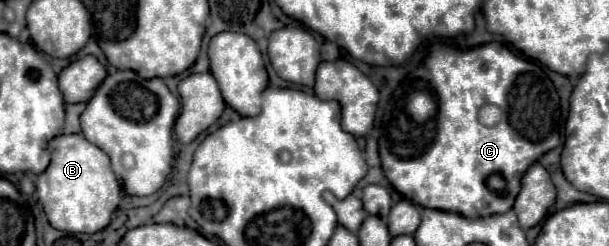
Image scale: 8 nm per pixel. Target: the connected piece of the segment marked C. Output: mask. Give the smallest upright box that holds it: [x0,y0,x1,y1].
[379,42,561,218]

